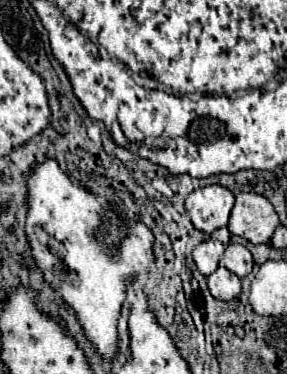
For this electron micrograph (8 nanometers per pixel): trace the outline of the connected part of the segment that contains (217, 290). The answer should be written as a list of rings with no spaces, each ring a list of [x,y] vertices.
[[[218,267],[210,277],[208,277],[208,289],[216,299],[230,301],[240,295],[240,279],[230,273],[226,267]]]

